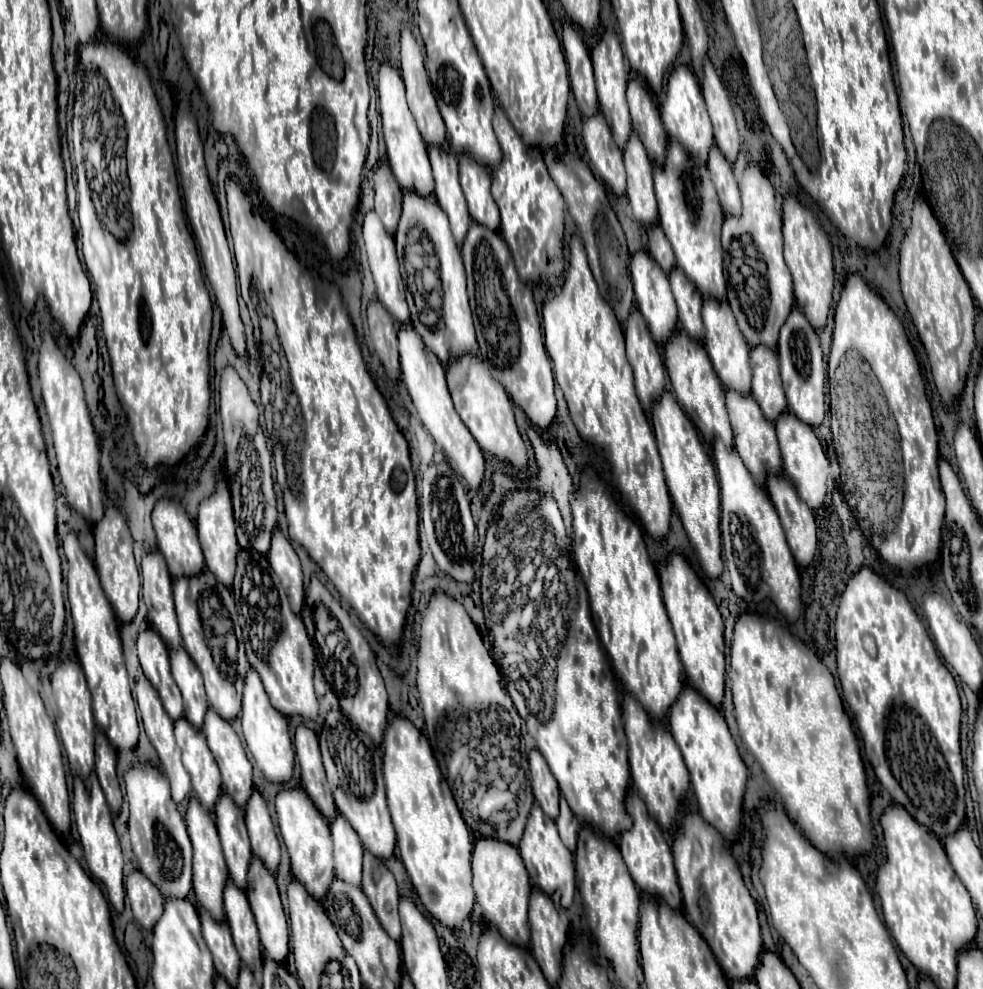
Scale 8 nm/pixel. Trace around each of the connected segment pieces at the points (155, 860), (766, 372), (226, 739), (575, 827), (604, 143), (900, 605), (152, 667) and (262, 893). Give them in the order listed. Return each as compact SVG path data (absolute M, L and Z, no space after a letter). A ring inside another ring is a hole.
M154 766L128 768L126 772L126 794L130 804L128 830L132 850L138 858L140 870L160 888L166 898L186 898L192 890L192 846L186 832L184 816L178 812L170 798L168 778Z
M756 346L750 354L752 362L752 396L760 404L764 418L774 422L786 412L786 396L780 384L780 368L776 352L764 346Z
M208 708L206 712L206 718L204 718L204 728L202 728L204 736L206 736L206 742L208 742L208 748L210 752L214 754L214 760L220 768L220 774L222 774L222 792L232 796L232 800L236 802L238 808L246 808L246 802L254 790L254 784L252 784L252 764L244 752L244 746L238 738L238 734L234 732L234 728L222 720L212 708Z
M560 798L560 816L556 818L556 826L558 826L558 832L560 832L560 838L562 842L566 844L566 848L570 852L576 850L576 840L578 840L578 830L580 830L580 822L576 822L572 810L568 808L566 800Z
M600 112L582 120L582 136L596 176L610 188L614 196L624 196L626 172L622 152L614 144L610 128Z
M860 570L858 574L854 574L854 578L846 584L846 590L840 596L840 604L838 604L838 612L836 612L836 662L838 662L838 678L842 684L842 696L848 702L850 710L856 716L856 724L860 728L862 734L862 742L864 742L864 752L866 758L872 764L872 770L876 774L876 778L880 780L880 784L888 790L888 794L892 796L892 800L900 806L904 806L912 818L916 822L920 822L924 828L928 828L936 838L946 838L948 834L956 832L962 822L964 822L964 764L962 764L962 754L960 754L960 726L962 716L962 706L960 696L958 696L958 688L956 682L952 678L952 674L948 672L948 668L942 664L924 624L920 622L920 618L916 616L912 604L908 602L908 598L900 592L894 590L888 582L884 582L878 574L874 574L872 570ZM864 636L872 636L876 642L876 656L870 656L868 650L864 648Z
M150 628L138 634L136 646L138 646L138 658L144 670L144 676L150 680L152 688L158 692L168 716L172 720L178 720L182 716L182 698L176 682L172 680L168 646L162 642L158 632Z
M252 858L250 868L248 868L246 896L248 896L252 914L254 914L256 924L258 924L258 934L260 934L260 944L262 944L264 954L268 958L272 958L272 960L276 960L276 962L282 964L284 958L286 958L286 954L288 954L288 924L286 924L286 914L282 910L282 902L280 902L280 894L278 894L274 876L256 858Z

